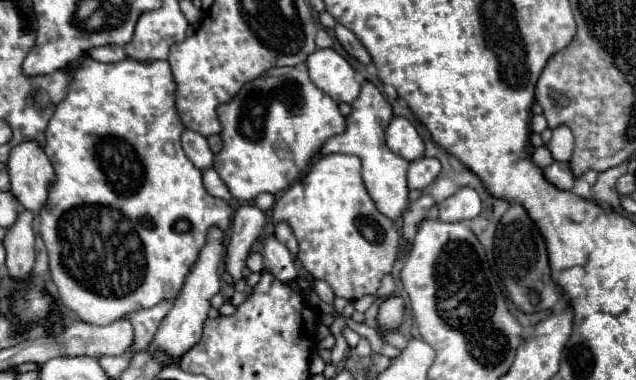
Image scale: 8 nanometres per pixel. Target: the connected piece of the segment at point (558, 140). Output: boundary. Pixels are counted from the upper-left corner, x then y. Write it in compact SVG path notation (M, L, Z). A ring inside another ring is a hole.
M559 125L553 129L553 137L547 143L547 147L553 153L555 161L571 161L573 155L573 147L575 147L575 139L573 133L567 125Z

